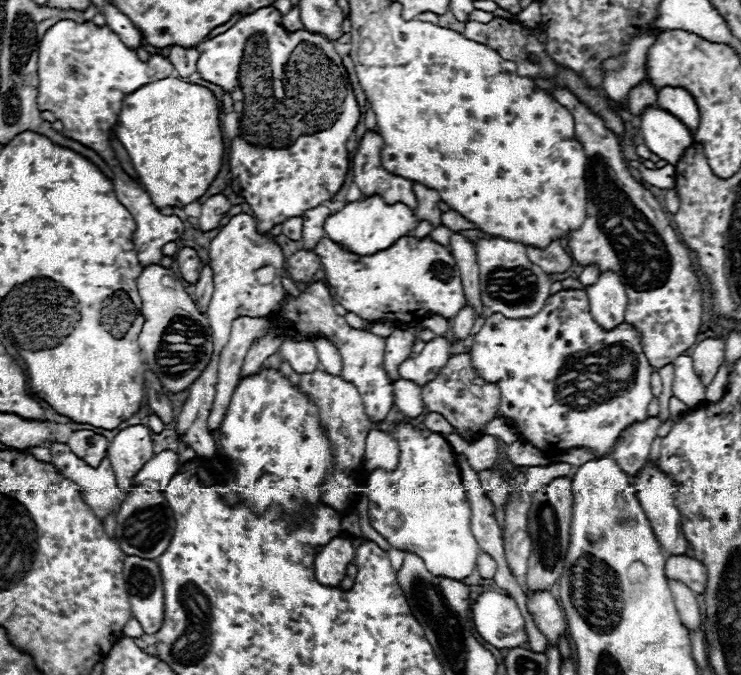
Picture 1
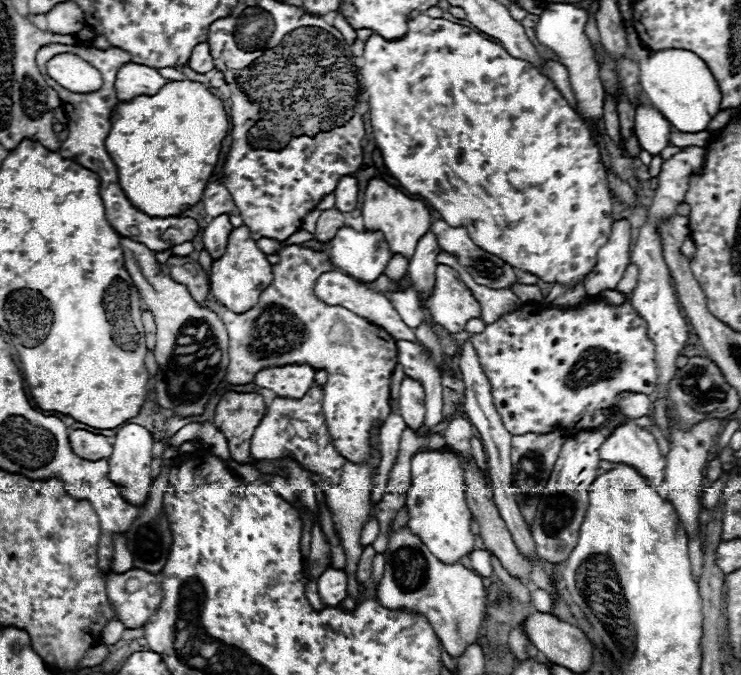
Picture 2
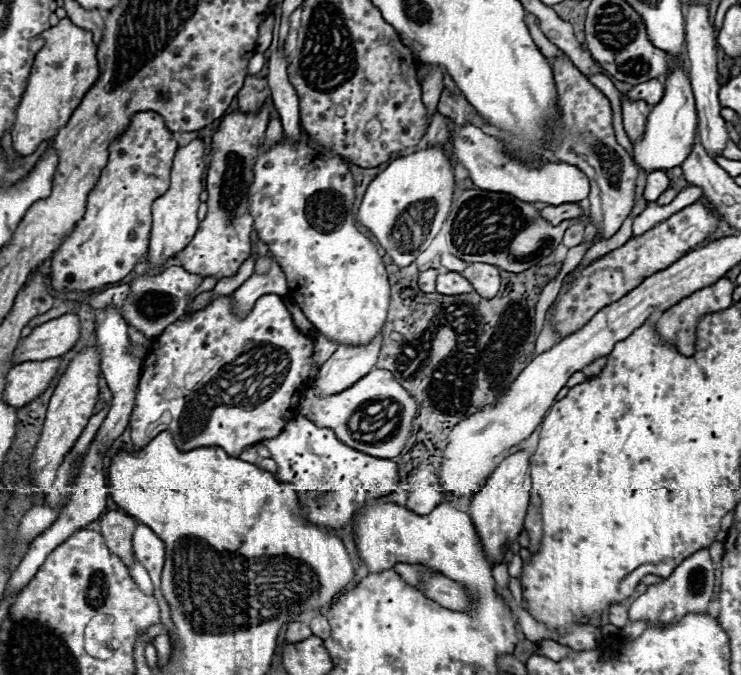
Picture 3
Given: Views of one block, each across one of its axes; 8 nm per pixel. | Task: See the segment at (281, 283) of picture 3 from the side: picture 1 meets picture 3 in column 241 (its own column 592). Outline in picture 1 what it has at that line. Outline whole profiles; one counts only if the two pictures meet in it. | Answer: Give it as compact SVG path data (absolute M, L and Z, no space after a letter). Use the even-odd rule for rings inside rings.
M612 272L600 274L598 282L588 286L586 290L588 290L592 316L604 330L614 330L624 322L628 296L616 274Z

